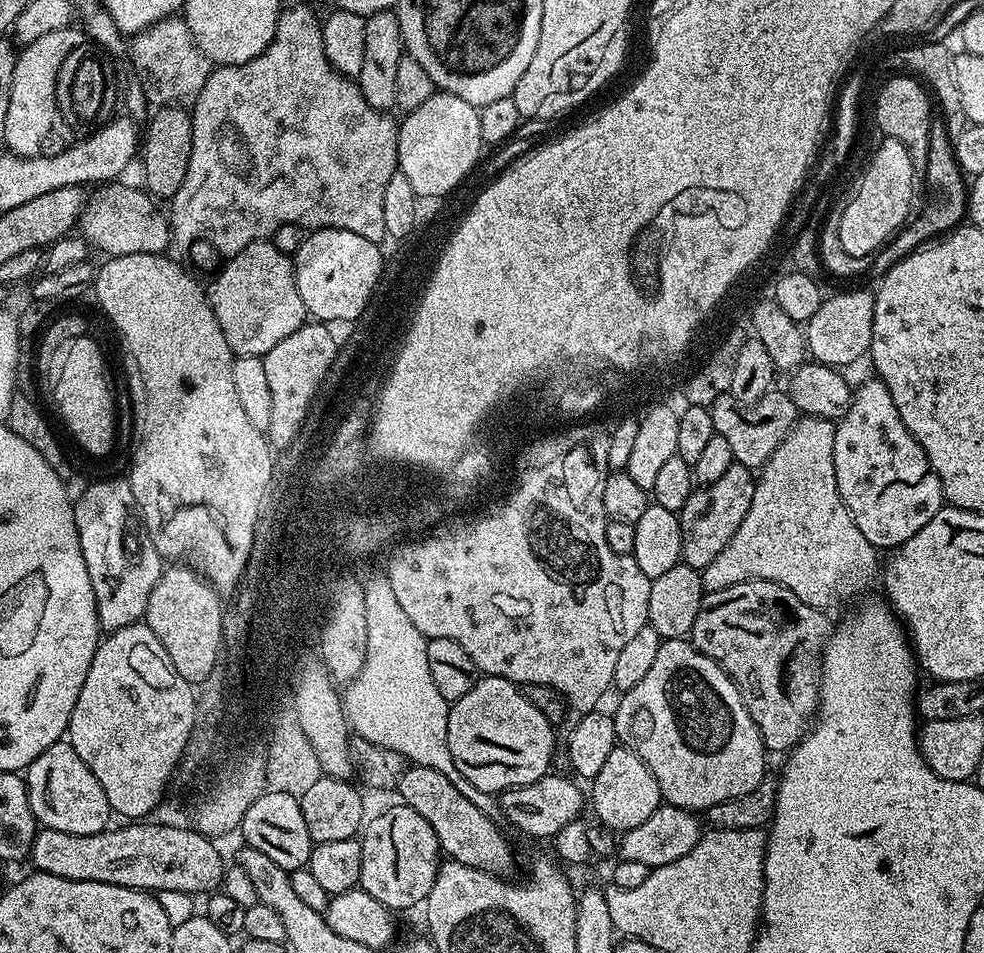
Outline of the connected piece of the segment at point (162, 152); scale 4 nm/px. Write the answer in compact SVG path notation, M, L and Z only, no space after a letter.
M160 106L147 117L147 124L148 129L143 129L142 143L138 149L138 168L140 164L144 171L143 187L157 201L168 202L174 194L178 194L178 186L182 186L186 179L186 166L190 166L192 117L183 107Z

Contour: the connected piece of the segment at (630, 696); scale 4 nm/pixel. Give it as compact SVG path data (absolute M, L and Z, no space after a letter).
M687 639L664 640L642 682L619 699L620 705L614 711L617 741L634 750L634 754L650 766L650 774L654 774L654 782L658 782L663 803L700 814L710 806L718 806L718 802L738 798L738 794L750 794L754 786L765 780L766 749L738 686L734 686L731 678Z

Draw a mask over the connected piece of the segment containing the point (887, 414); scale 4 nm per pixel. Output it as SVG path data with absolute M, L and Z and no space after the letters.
M871 379L866 381L861 388L857 387L853 391L852 402L846 414L841 416L836 424L836 433L834 434L834 478L838 482L838 494L846 506L846 510L850 510L858 530L862 530L862 538L866 538L866 542L870 542L878 550L884 550L884 548L894 550L902 542L906 542L906 538L914 538L914 534L918 534L918 530L922 530L922 526L926 526L926 522L930 522L930 518L934 518L934 514L938 514L938 510L945 507L946 501L942 490L942 482L936 471L930 466L928 453L922 450L922 446L912 437L910 430L906 430L906 422L902 422L902 418L894 406L894 398L890 398L890 390L886 390L886 386L880 379Z

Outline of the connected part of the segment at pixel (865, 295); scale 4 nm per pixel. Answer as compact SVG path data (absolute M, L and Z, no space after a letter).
M856 288L853 292L840 292L837 296L829 295L821 304L818 306L818 310L812 315L809 320L806 321L806 335L808 338L808 356L817 364L831 364L833 366L844 366L840 364L852 364L855 360L860 360L869 355L872 346L872 331L874 330L874 302L876 301L875 295L871 291L863 292L862 289Z

